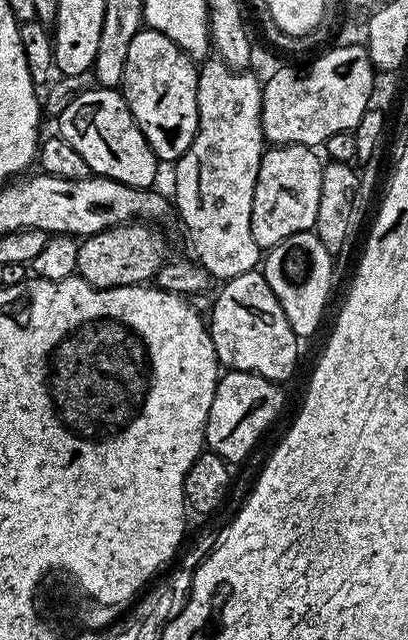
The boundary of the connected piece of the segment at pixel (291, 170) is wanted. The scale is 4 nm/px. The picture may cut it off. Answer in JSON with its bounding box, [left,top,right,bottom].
[252,145,323,251]

